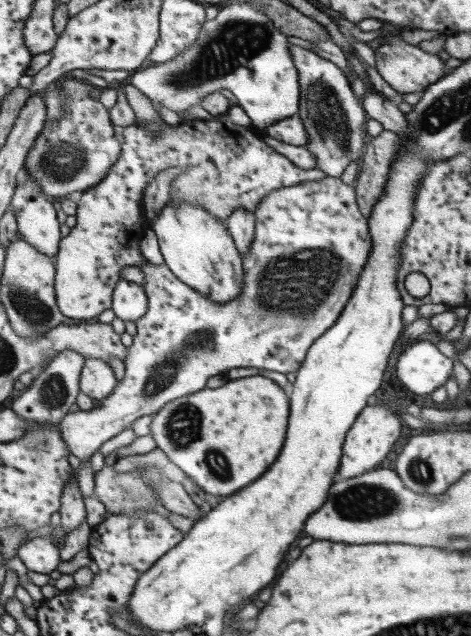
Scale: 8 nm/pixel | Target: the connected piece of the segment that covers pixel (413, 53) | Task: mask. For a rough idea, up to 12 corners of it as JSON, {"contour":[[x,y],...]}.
{"contour":[[382,30],[374,65],[395,92],[425,92],[445,61]]}

